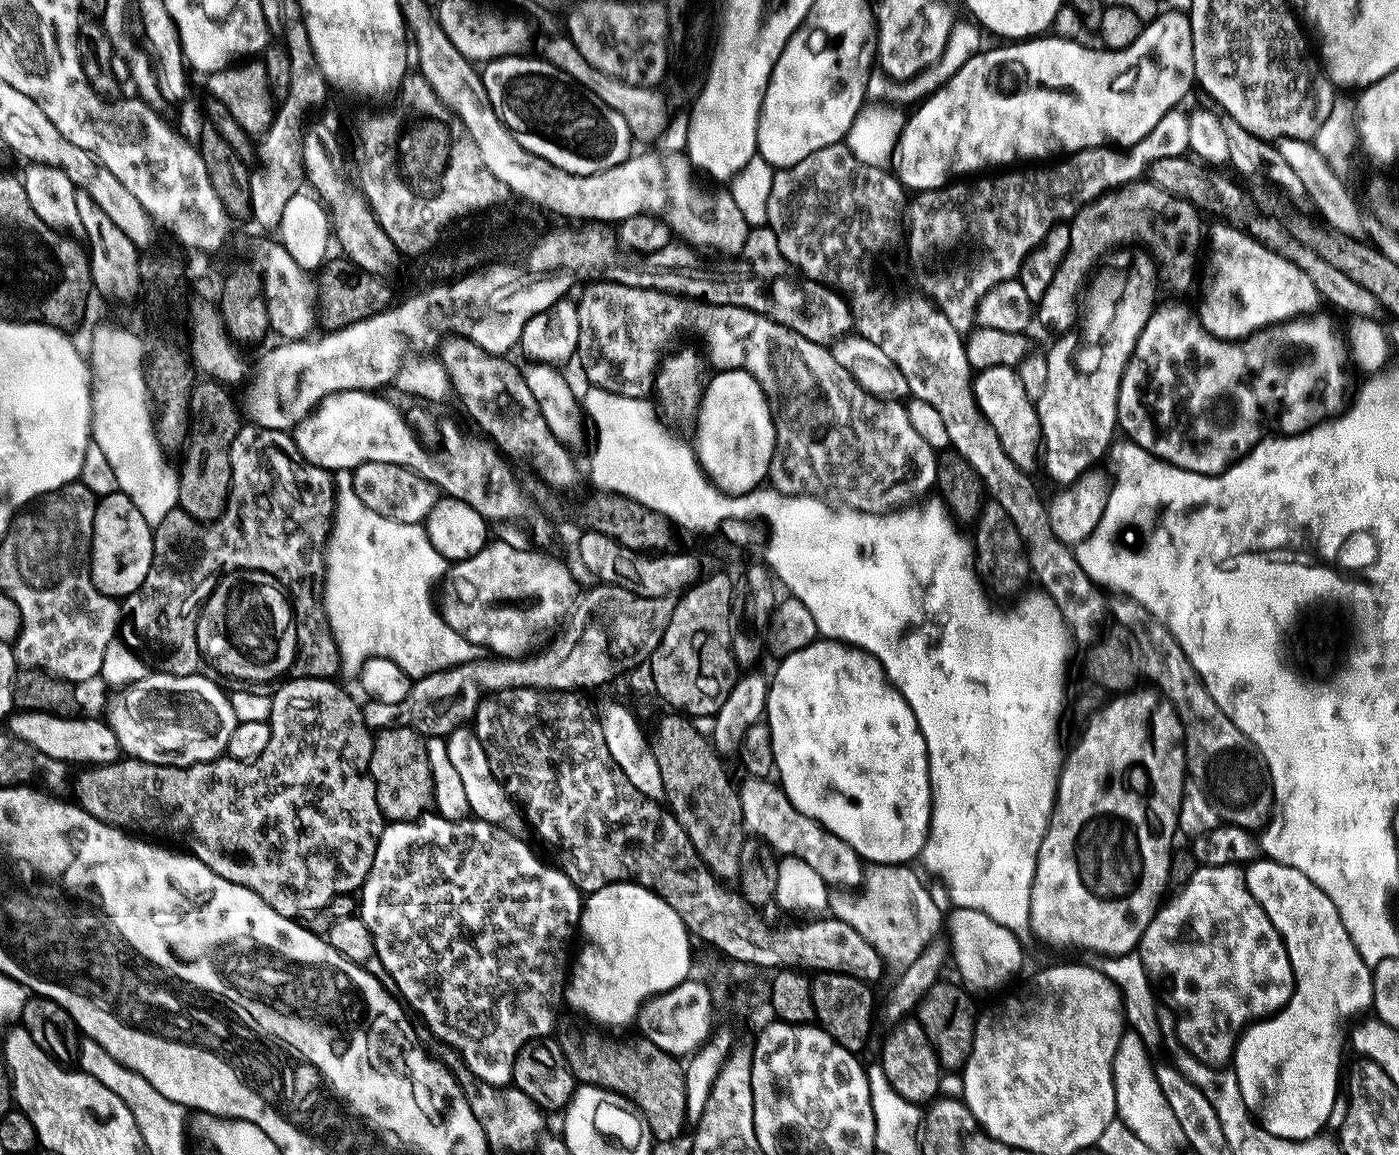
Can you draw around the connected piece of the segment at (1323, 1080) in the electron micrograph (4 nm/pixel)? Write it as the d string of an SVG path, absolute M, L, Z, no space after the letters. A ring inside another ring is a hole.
M1264 858L1265 860L1256 860L1249 868L1246 868L1246 879L1248 881L1248 889L1250 894L1254 894L1254 898L1262 906L1262 910L1266 910L1266 914L1271 920L1271 924L1278 930L1284 944L1287 946L1287 954L1291 960L1291 966L1295 974L1295 989L1292 991L1292 997L1286 1002L1286 1006L1274 1015L1263 1020L1255 1021L1248 1025L1240 1034L1239 1040L1236 1042L1236 1051L1232 1054L1230 1061L1231 1067L1234 1069L1238 1078L1238 1090L1242 1090L1242 1102L1246 1102L1249 1112L1258 1117L1260 1127L1267 1132L1275 1132L1278 1136L1285 1138L1295 1137L1304 1128L1304 1124L1324 1124L1332 1116L1332 1111L1336 1108L1336 1091L1341 1091L1342 1078L1340 1082L1340 1051L1346 1048L1346 1040L1342 1035L1340 1037L1340 1023L1348 1020L1351 1016L1356 1016L1359 1012L1368 1012L1372 1006L1373 1000L1373 980L1372 968L1369 961L1361 956L1360 949L1354 946L1351 931L1346 927L1345 917L1342 915L1341 909L1337 908L1336 901L1332 900L1323 893L1314 882L1306 878L1301 871L1296 870L1286 862Z

